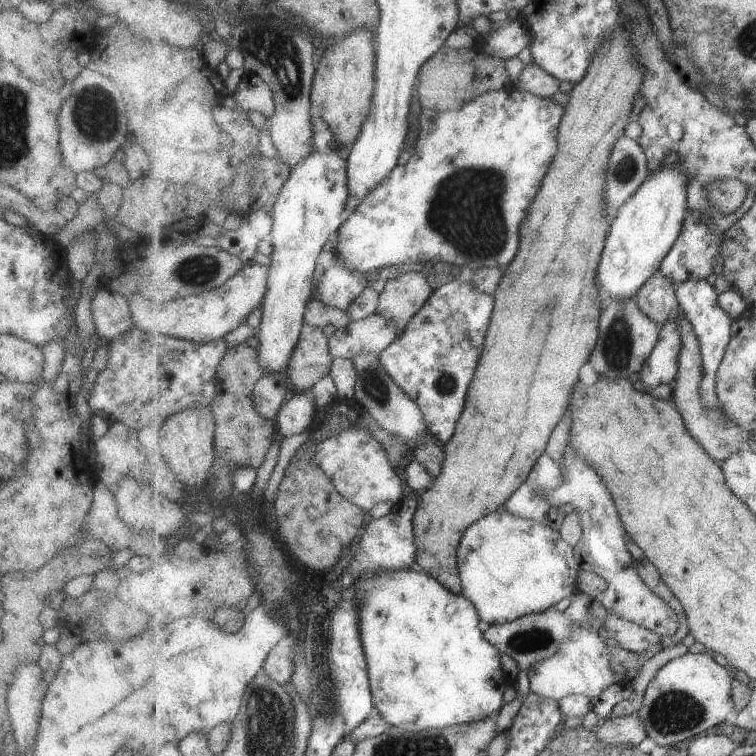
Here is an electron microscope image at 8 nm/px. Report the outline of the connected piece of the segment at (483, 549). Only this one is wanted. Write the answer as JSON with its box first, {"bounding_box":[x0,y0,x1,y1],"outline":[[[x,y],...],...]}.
{"bounding_box":[458,506,583,625],"outline":[[[504,506],[466,530],[458,553],[464,588],[462,595],[474,603],[481,620],[489,625],[510,623],[526,614],[545,612],[579,591],[579,577],[583,570],[577,560],[574,544],[564,539],[560,531],[535,520],[519,518]]]}

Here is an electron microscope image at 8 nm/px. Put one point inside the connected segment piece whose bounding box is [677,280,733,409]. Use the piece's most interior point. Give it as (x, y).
(699, 300)

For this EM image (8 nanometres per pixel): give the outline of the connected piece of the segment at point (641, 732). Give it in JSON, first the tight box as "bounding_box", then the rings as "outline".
{"bounding_box":[593,712,648,744],"outline":[[[635,712],[633,715],[610,717],[593,732],[603,744],[641,744],[648,736],[647,729],[641,716]]]}

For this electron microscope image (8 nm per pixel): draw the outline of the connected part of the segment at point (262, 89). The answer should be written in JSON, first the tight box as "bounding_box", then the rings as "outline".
{"bounding_box":[232,72,276,119],"outline":[[[247,72],[237,90],[232,94],[237,106],[246,112],[259,112],[268,119],[275,114],[276,102],[273,88],[253,72]]]}

